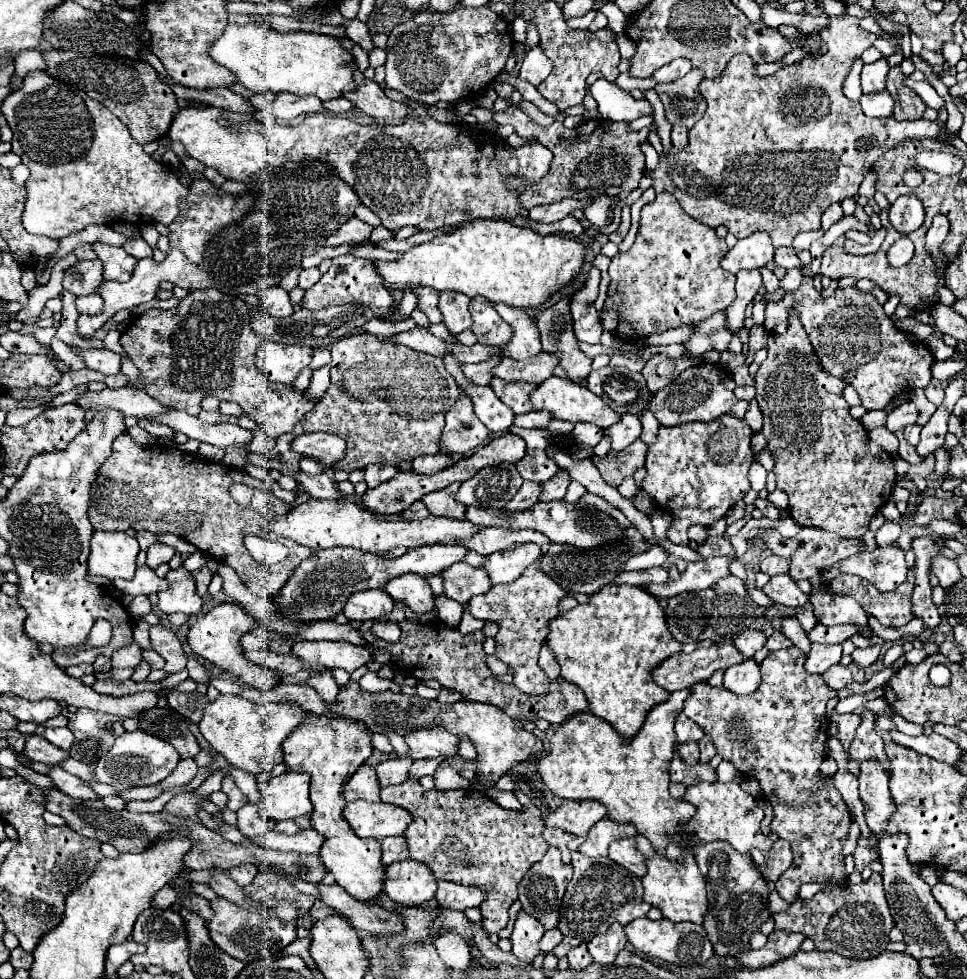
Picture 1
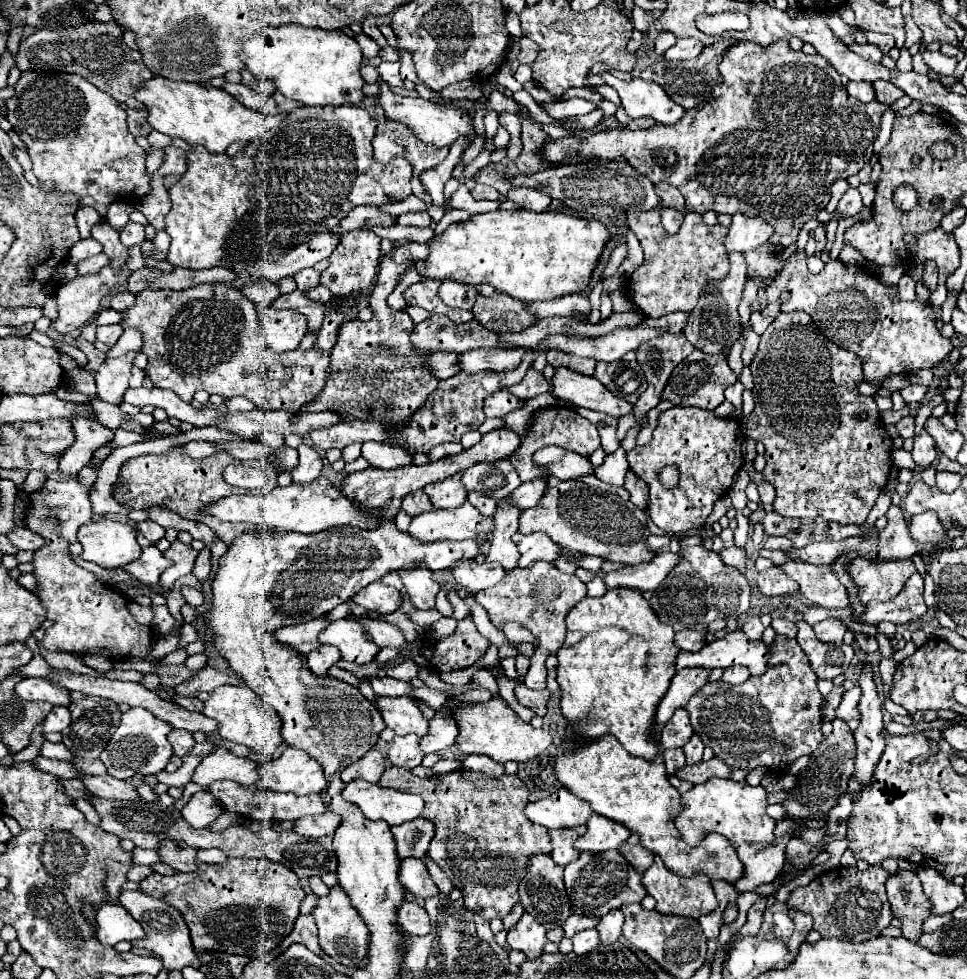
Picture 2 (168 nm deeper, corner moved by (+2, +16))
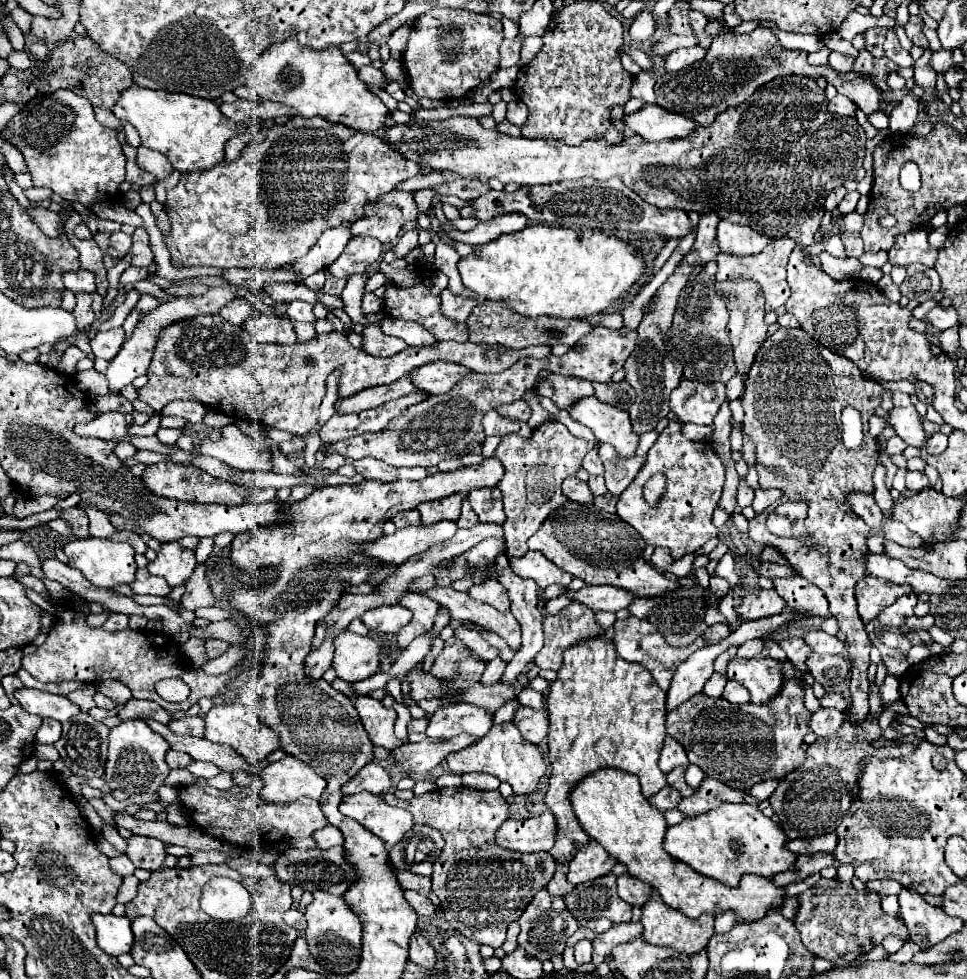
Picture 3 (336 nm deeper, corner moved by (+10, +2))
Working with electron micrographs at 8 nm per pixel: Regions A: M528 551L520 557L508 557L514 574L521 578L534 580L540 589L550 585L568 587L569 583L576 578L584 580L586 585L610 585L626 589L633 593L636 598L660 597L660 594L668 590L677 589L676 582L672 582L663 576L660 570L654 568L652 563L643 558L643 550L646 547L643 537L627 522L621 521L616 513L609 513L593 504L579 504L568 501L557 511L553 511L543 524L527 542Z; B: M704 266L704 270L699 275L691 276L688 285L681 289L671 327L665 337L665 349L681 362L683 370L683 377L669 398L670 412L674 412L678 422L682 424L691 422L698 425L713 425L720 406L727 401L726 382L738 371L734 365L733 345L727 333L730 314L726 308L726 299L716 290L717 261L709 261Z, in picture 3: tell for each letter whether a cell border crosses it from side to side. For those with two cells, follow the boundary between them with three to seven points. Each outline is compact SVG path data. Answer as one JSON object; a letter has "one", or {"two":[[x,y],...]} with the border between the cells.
{"A":{"two":[[528,551],[540,551],[560,569],[574,576]]},"B":{"two":[[683,377],[687,377],[690,380],[722,381],[725,383]]}}

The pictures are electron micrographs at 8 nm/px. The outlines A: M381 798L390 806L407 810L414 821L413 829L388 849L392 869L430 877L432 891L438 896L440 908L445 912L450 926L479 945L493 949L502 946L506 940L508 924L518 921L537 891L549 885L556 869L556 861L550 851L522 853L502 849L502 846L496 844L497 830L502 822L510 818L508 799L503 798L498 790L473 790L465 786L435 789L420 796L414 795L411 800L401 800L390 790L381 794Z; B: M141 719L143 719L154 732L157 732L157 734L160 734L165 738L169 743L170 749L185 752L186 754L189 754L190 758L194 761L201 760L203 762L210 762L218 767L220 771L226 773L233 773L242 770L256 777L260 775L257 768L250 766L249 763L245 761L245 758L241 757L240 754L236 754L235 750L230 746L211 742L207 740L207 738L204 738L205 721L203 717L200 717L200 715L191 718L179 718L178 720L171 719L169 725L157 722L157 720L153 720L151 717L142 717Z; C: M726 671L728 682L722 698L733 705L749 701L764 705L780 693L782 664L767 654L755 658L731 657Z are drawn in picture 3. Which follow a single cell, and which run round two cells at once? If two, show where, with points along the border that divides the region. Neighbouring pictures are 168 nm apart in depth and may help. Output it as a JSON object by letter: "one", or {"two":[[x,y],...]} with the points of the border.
{"A":{"two":[[414,825],[425,824],[434,827],[443,838],[443,847],[432,863],[430,877]]},"B":{"two":[[168,725],[176,733],[203,737]]},"C":{"two":[[728,680],[734,679],[738,681],[748,692],[750,700]]}}

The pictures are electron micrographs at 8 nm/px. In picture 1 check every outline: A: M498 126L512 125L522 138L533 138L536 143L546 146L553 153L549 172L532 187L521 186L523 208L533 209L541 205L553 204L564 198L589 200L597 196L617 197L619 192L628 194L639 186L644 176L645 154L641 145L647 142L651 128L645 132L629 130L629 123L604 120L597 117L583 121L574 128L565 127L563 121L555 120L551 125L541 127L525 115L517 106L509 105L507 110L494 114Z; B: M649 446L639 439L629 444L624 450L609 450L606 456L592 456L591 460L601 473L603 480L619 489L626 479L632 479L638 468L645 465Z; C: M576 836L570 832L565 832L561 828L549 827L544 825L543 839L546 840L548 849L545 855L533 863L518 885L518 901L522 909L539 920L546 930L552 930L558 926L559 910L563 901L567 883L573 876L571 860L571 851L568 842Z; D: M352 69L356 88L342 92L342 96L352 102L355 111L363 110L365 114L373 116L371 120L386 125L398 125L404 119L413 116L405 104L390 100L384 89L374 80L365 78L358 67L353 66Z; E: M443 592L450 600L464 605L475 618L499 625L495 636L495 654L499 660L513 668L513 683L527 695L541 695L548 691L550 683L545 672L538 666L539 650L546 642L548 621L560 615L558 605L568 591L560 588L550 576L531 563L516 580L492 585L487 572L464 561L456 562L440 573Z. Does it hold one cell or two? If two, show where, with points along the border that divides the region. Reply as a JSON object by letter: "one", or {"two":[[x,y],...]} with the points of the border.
{"A":"one","B":"one","C":{"two":[[548,847],[556,846],[560,851],[561,858],[569,863]]},"D":"one","E":{"two":[[492,585],[486,591],[474,595],[466,606]]}}

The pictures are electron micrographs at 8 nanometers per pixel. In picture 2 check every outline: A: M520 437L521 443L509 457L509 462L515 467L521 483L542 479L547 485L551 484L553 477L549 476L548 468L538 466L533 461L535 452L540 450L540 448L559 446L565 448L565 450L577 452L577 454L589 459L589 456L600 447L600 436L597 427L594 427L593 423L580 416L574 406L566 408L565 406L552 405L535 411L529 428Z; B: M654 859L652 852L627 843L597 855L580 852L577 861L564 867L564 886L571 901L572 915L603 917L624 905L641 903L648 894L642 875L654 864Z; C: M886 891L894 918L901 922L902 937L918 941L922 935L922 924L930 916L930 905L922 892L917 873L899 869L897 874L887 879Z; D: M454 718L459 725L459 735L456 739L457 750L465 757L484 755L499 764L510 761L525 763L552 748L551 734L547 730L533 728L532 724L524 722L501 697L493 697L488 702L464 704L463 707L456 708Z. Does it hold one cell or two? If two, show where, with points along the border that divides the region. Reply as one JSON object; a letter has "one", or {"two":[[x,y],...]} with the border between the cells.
{"A":"one","B":{"two":[[618,849],[633,869],[641,875]]},"C":"one","D":"one"}

